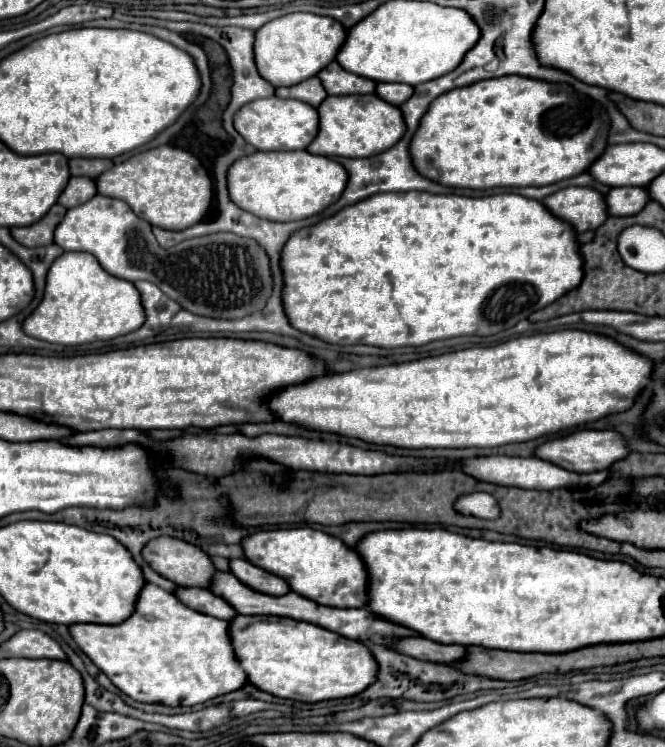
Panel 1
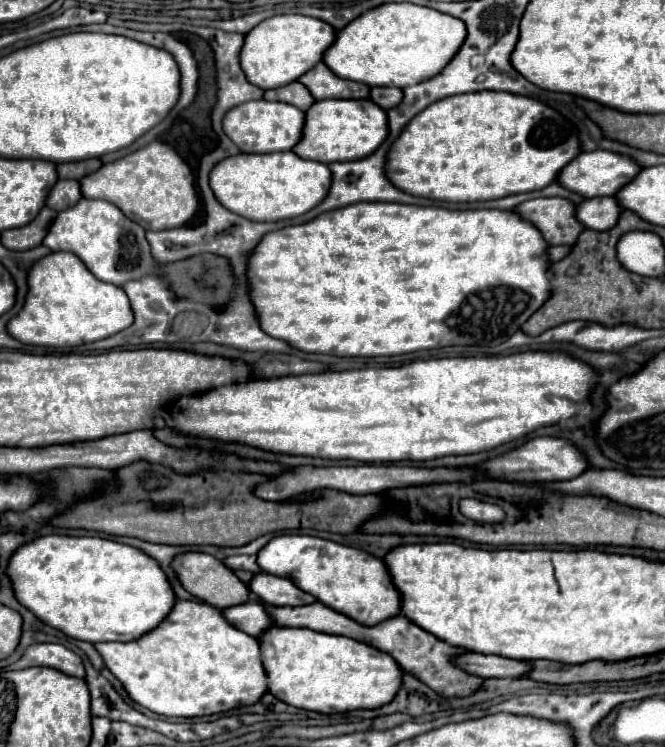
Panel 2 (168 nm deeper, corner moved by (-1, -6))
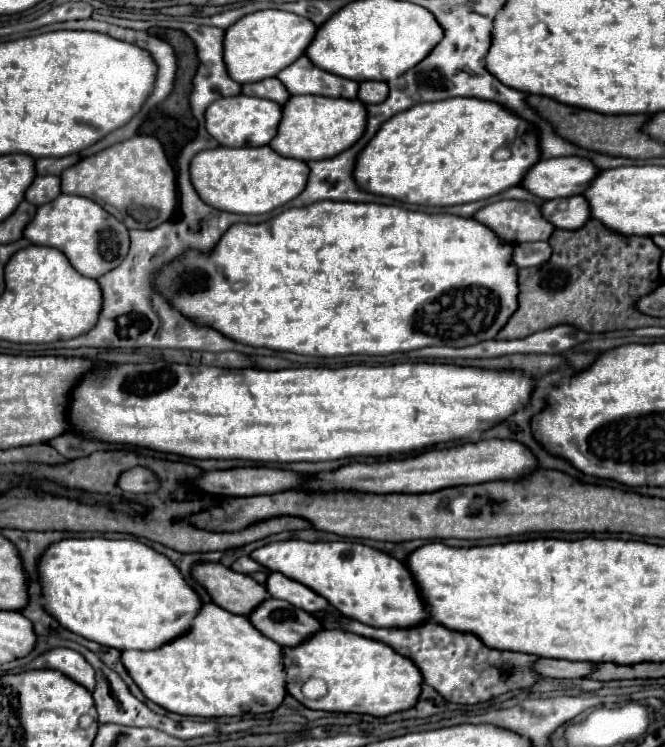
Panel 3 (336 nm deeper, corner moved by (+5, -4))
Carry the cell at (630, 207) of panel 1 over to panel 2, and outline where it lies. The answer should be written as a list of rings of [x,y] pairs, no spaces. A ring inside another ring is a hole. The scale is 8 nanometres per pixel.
[[[595,197],[595,199],[583,199],[577,205],[575,217],[587,229],[607,231],[607,229],[611,229],[611,225],[615,225],[615,221],[619,219],[619,213],[621,213],[621,207],[619,207],[617,199]]]

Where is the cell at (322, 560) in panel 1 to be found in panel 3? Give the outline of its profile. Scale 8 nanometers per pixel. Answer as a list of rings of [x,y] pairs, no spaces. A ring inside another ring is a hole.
[[[291,539],[267,543],[255,549],[251,557],[269,571],[279,571],[289,579],[295,579],[313,589],[315,593],[321,593],[321,597],[325,597],[329,605],[341,615],[357,619],[365,625],[393,627],[413,625],[413,621],[425,621],[425,607],[409,569],[395,557],[373,547],[351,541],[309,543]]]

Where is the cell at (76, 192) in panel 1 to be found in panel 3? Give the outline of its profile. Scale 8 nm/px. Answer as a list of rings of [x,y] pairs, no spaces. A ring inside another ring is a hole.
[[[55,175],[37,177],[25,193],[25,199],[33,205],[45,205],[61,195],[61,179]]]

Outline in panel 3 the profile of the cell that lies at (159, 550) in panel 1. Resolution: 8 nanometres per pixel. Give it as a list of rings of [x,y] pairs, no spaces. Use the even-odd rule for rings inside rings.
[[[197,561],[191,567],[191,575],[209,593],[213,603],[235,615],[249,615],[269,597],[265,587],[255,583],[249,575],[235,573],[221,563]]]

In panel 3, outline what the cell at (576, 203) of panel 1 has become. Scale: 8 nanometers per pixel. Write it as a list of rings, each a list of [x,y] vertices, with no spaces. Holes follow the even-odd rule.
[[[497,201],[477,211],[475,219],[513,245],[525,241],[549,241],[555,231],[555,227],[543,217],[541,205],[533,201]]]

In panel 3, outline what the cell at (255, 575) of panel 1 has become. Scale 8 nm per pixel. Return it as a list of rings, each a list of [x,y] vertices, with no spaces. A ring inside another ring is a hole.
[[[271,573],[265,581],[265,589],[269,589],[267,593],[271,597],[289,601],[291,605],[295,605],[303,611],[309,611],[309,613],[315,613],[315,611],[329,607],[329,603],[321,595],[317,595],[309,587],[285,577],[283,573]]]

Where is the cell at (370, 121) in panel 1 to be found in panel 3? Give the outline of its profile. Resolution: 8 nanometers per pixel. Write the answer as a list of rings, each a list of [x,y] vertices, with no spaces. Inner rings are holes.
[[[295,95],[283,105],[283,119],[277,137],[269,143],[277,153],[301,161],[329,159],[353,147],[365,133],[367,109],[359,99],[331,99],[314,95]]]

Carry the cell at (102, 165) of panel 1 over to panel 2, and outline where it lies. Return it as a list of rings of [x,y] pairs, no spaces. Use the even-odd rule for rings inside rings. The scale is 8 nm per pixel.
[[[83,159],[75,163],[61,163],[57,165],[57,177],[59,179],[81,179],[101,167],[99,159]]]

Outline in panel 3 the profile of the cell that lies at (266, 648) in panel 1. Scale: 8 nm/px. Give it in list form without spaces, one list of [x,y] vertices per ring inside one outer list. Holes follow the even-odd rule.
[[[321,629],[321,631],[313,633],[311,637],[307,637],[305,641],[301,641],[301,643],[295,645],[295,647],[283,647],[283,657],[285,657],[285,661],[291,661],[291,671],[289,671],[289,673],[297,673],[297,679],[287,681],[287,693],[293,695],[299,703],[303,703],[303,705],[309,707],[309,709],[337,711],[337,713],[367,713],[367,715],[373,715],[373,717],[385,717],[385,715],[391,715],[391,713],[395,713],[395,711],[409,709],[409,707],[413,705],[413,701],[417,701],[417,693],[419,693],[419,689],[421,689],[421,681],[423,681],[421,673],[417,673],[417,667],[415,667],[411,661],[405,661],[405,657],[397,657],[397,653],[393,653],[393,649],[389,649],[389,645],[381,645],[379,641],[371,641],[371,639],[365,639],[365,637],[357,637],[357,635],[353,635],[353,633],[345,633],[345,631],[341,631],[341,629]],[[309,679],[323,679],[326,687],[323,687],[324,685],[321,686],[322,688],[326,688],[327,693],[323,695],[323,697],[315,699],[315,701],[305,699],[303,693],[301,693],[301,685],[303,685],[305,681],[309,681]]]

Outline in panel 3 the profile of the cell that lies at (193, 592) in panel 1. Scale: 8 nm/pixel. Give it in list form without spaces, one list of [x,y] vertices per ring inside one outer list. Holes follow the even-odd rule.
[[[265,599],[247,617],[257,631],[281,647],[293,647],[321,629],[321,623],[311,613],[281,599]]]

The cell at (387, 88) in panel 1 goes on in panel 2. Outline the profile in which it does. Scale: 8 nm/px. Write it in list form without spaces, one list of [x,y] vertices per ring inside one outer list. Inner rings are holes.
[[[375,87],[371,89],[371,101],[383,107],[385,111],[395,107],[403,99],[403,91],[397,87]]]

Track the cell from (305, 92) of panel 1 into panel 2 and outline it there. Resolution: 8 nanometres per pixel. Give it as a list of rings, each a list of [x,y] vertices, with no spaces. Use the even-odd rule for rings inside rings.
[[[293,81],[293,83],[287,83],[283,87],[275,87],[275,89],[267,89],[263,99],[267,101],[285,101],[289,105],[295,105],[297,109],[301,111],[307,111],[311,105],[313,105],[313,97],[311,93],[299,83],[299,81]]]

